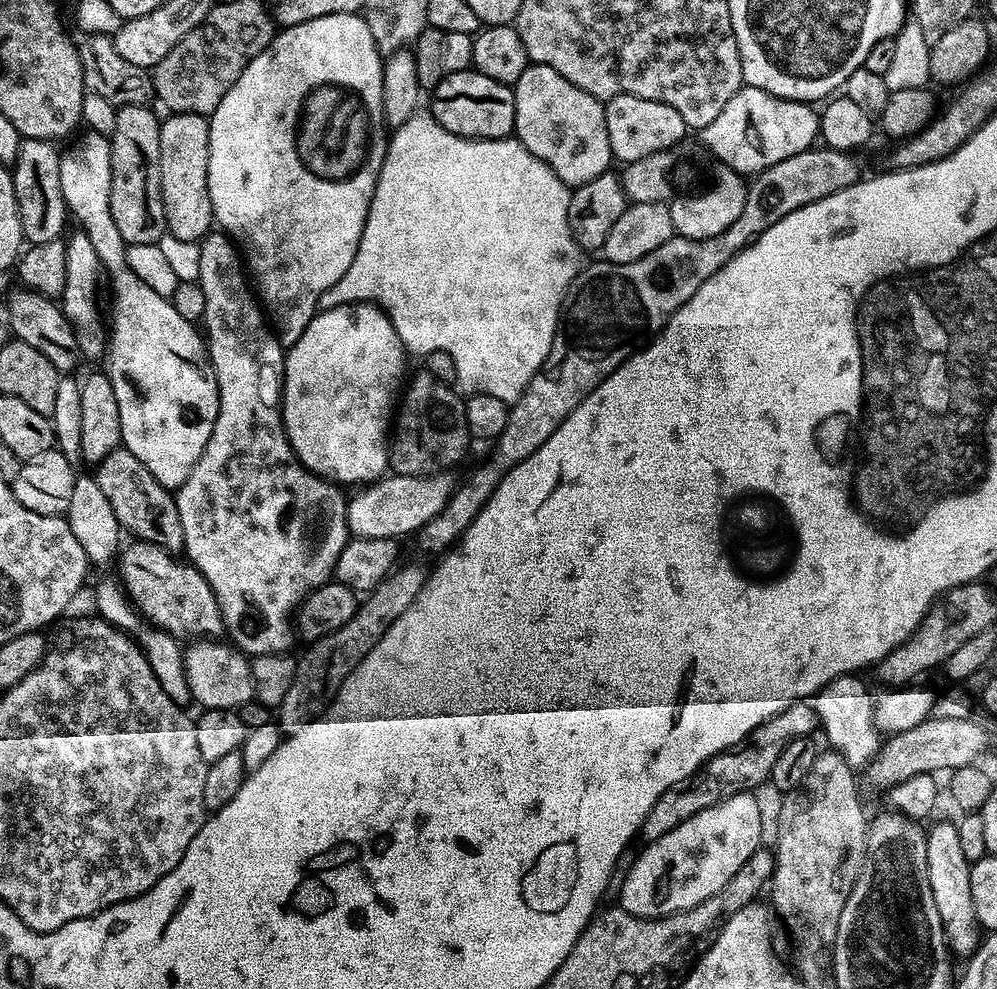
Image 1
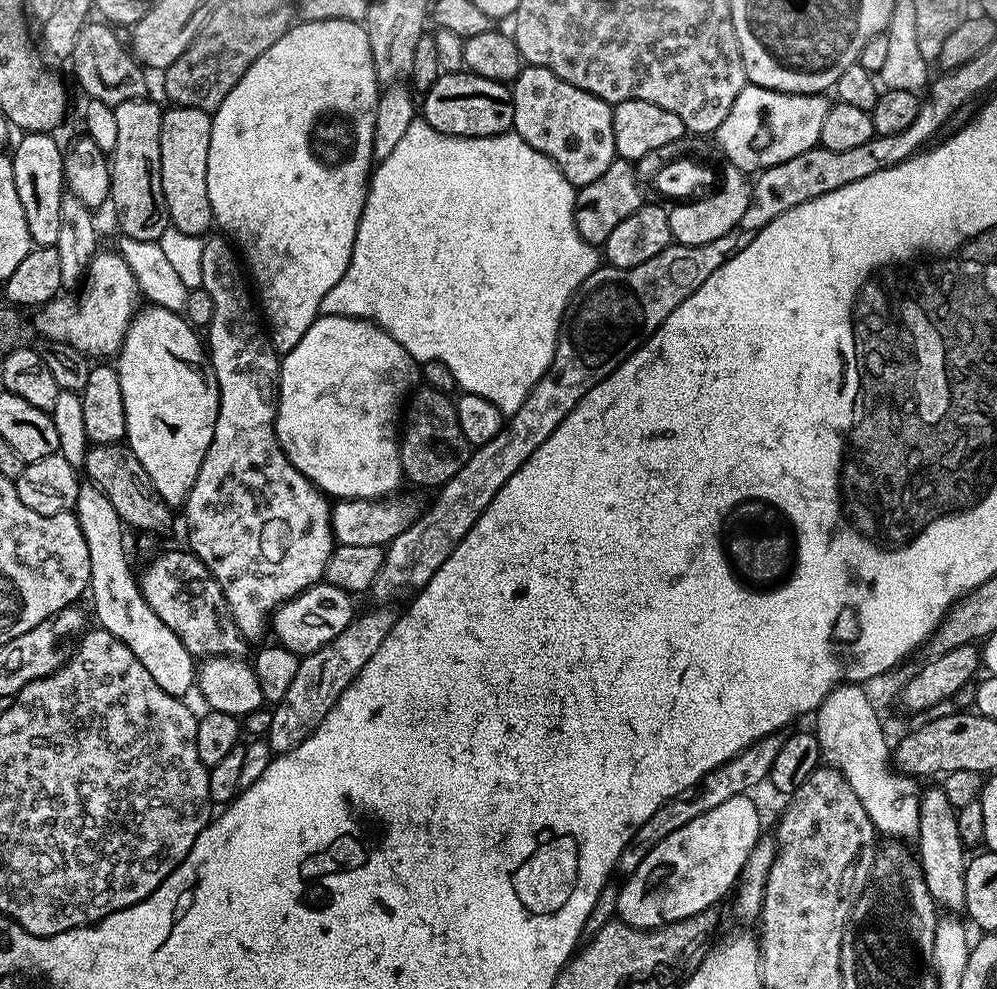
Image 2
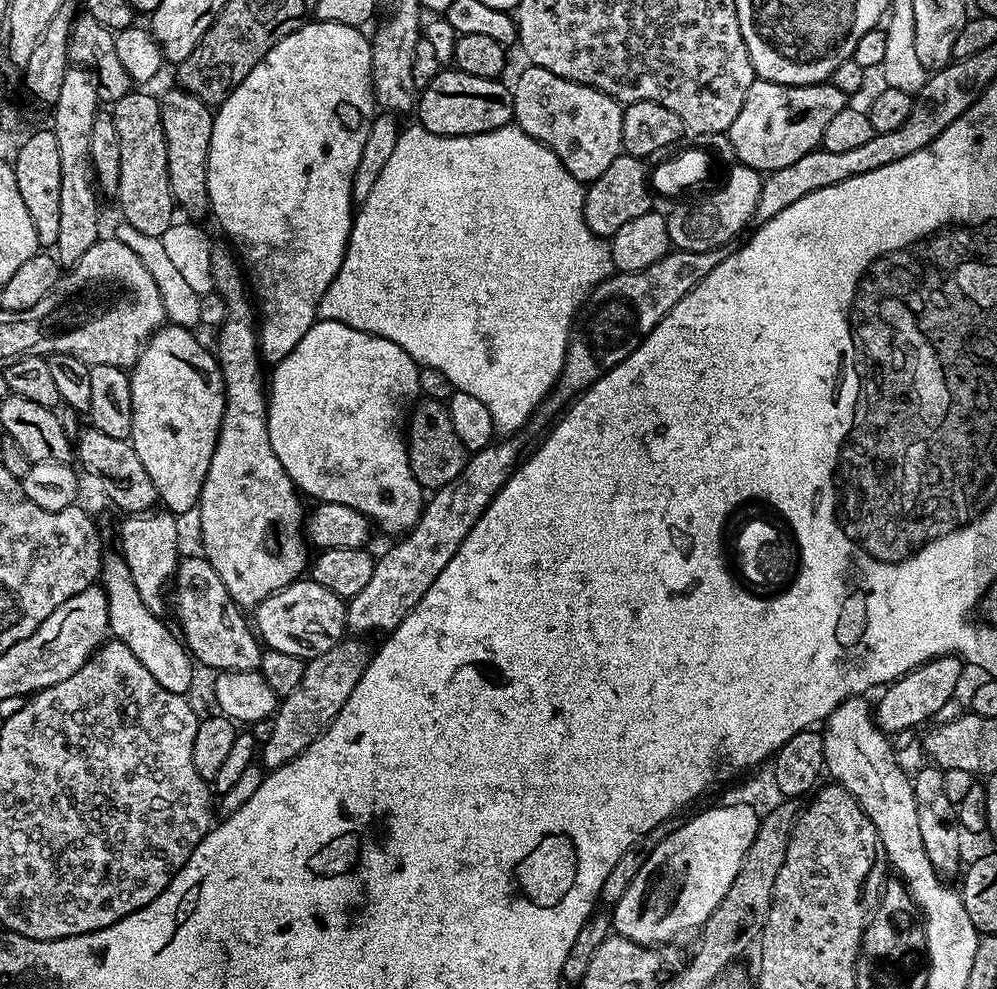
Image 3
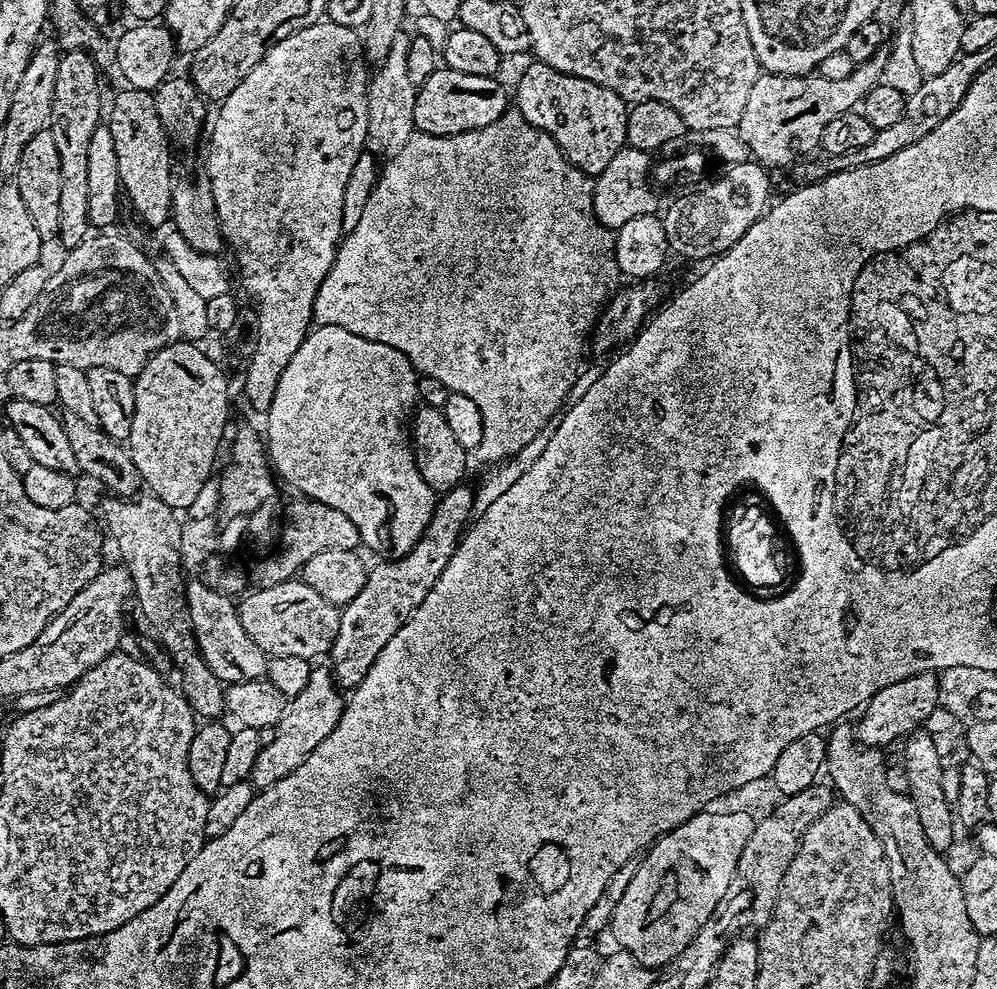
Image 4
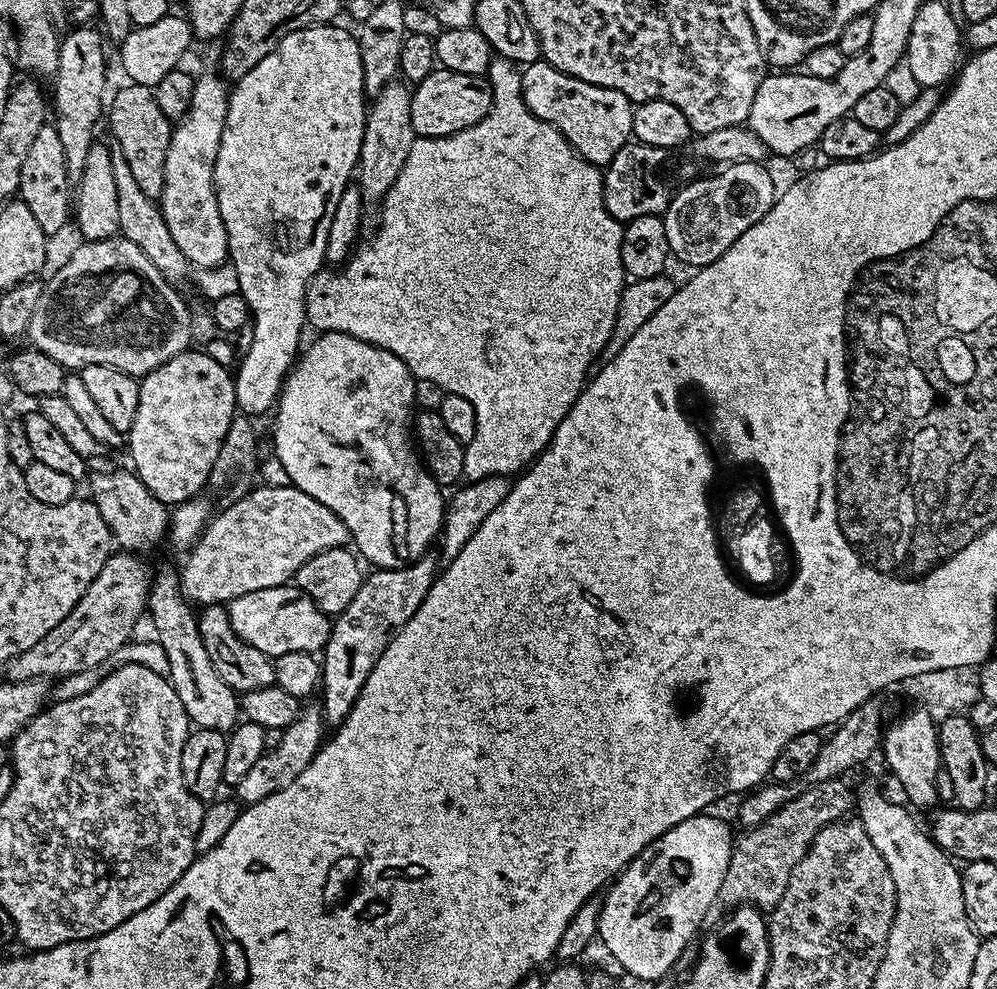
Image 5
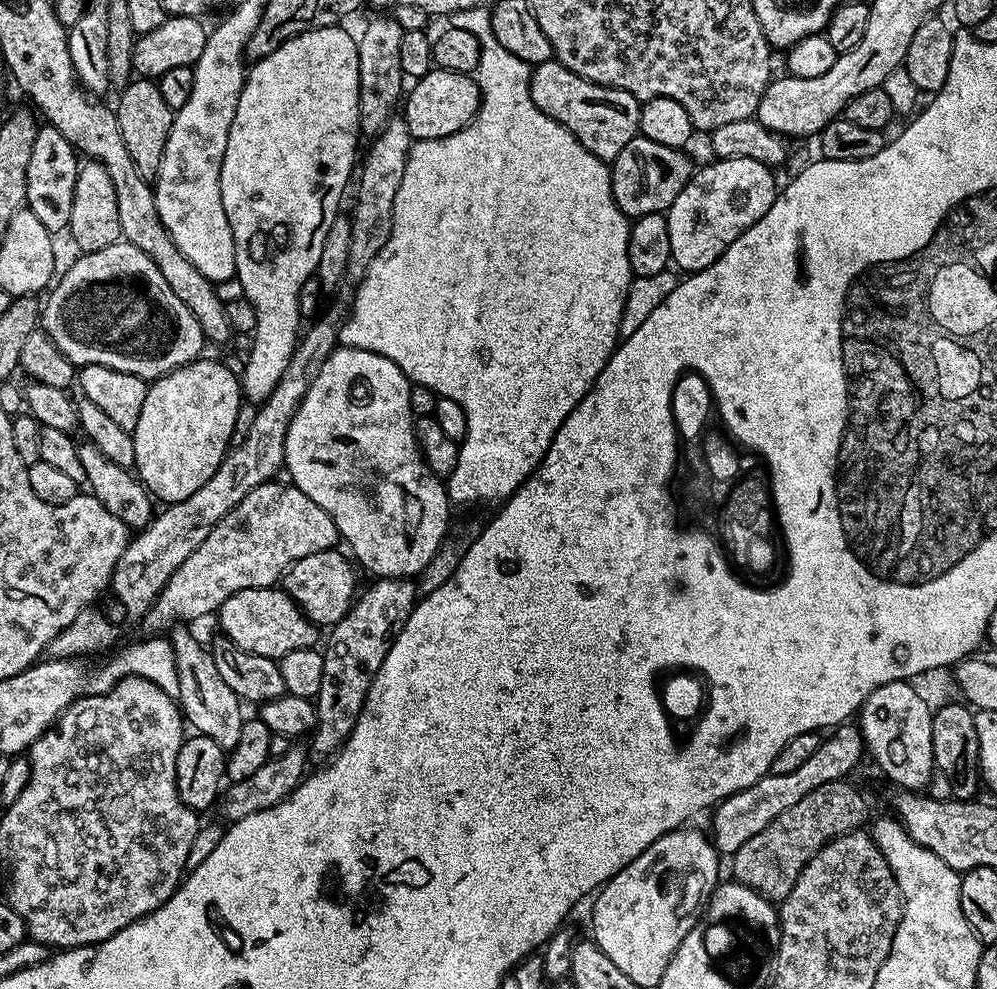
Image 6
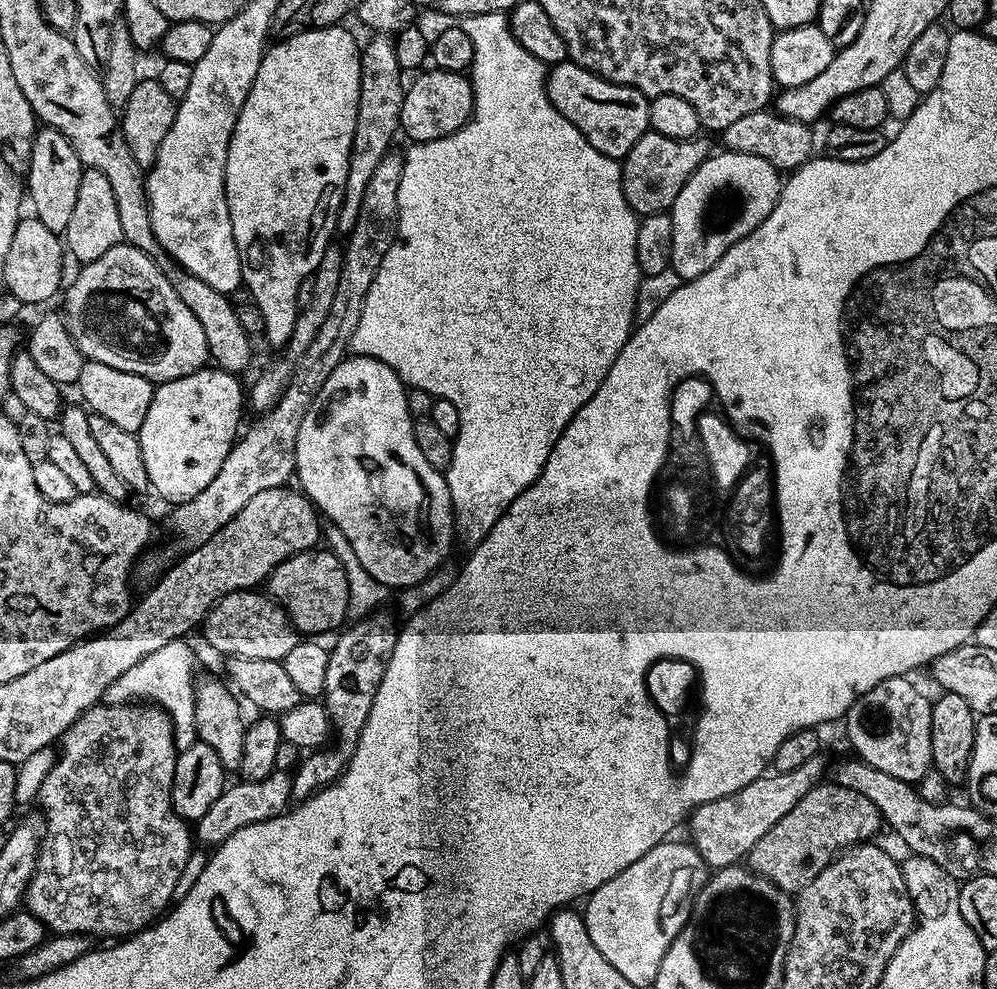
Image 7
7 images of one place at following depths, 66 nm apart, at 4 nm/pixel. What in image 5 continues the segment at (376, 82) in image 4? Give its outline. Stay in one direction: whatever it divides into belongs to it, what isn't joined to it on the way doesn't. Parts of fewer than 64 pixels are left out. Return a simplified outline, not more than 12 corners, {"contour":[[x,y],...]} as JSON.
{"contour":[[386,85],[367,105],[354,173],[379,205],[418,138],[412,88]]}

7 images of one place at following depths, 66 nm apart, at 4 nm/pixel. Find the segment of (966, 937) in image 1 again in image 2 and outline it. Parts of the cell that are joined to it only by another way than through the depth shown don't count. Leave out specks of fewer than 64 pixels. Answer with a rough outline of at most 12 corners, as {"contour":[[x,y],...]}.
{"contour":[[925,787],[914,848],[937,905],[963,909],[958,809]]}

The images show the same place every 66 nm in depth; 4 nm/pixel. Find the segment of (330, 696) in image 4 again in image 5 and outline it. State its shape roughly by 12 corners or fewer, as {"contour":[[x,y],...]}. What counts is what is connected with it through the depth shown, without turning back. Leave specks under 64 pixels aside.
{"contour":[[305,703],[234,786],[247,806],[310,766],[326,736],[321,705]]}

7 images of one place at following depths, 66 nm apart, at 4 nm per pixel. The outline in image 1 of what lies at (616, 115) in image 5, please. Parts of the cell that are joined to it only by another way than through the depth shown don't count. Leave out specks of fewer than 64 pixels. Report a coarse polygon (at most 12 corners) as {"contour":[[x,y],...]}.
{"contour":[[529,63],[515,139],[563,184],[613,167],[604,104]]}

